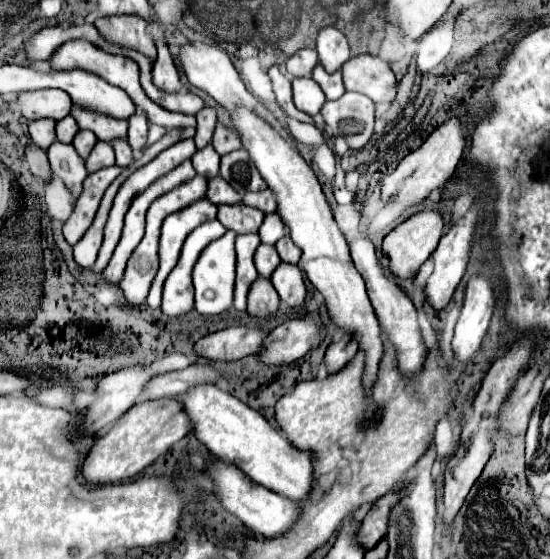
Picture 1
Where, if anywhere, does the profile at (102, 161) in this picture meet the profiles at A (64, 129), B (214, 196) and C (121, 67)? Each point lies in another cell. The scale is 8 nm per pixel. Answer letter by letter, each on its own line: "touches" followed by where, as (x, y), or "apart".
A: apart
B: apart
C: apart

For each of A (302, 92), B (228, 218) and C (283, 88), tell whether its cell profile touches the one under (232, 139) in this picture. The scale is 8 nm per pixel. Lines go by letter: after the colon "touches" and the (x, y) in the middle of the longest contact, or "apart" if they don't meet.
A: apart
B: apart
C: apart

